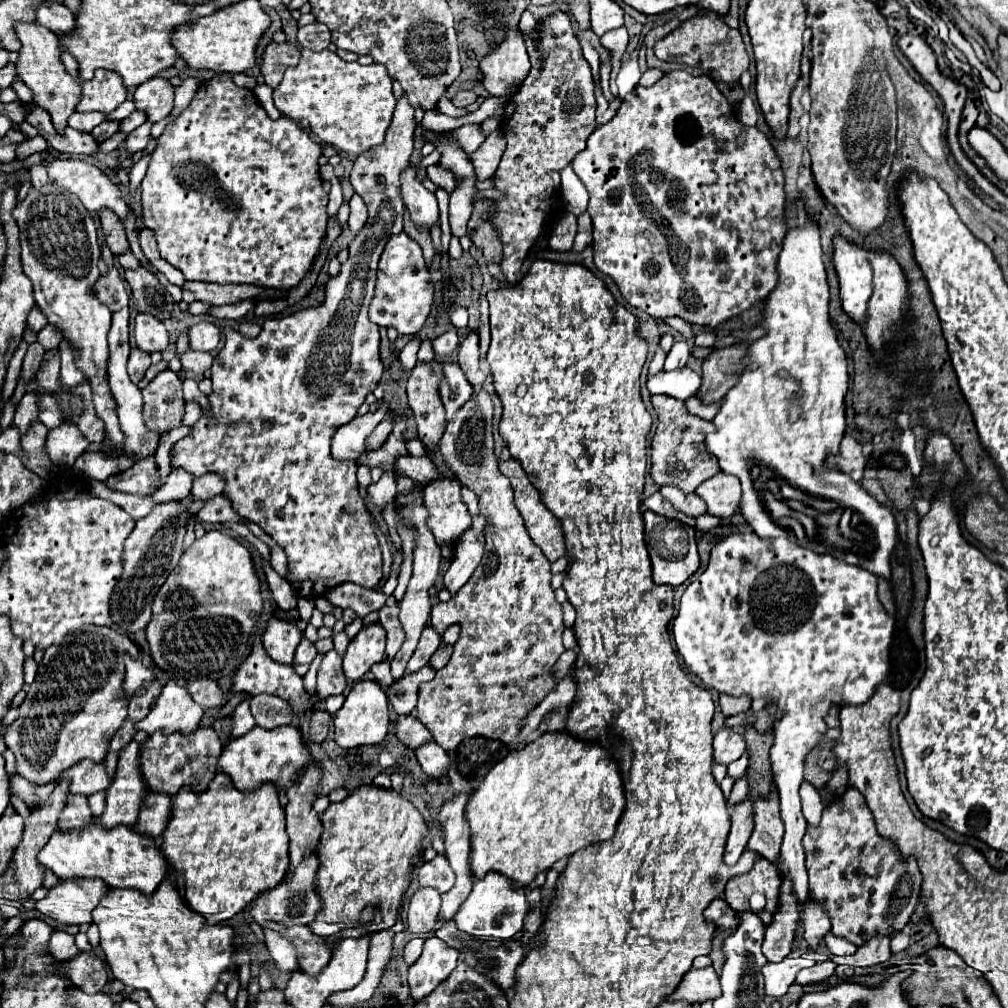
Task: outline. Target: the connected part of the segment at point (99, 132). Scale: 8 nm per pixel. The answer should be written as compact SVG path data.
M104 120L104 122L98 124L90 134L94 136L96 142L104 142L104 140L108 140L112 134L116 134L116 132L118 132L118 122L108 122L108 120Z

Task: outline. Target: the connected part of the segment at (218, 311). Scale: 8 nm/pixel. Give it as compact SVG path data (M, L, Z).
M244 300L244 302L228 304L228 306L212 306L208 314L214 316L216 320L240 320L252 308L254 308L254 300Z

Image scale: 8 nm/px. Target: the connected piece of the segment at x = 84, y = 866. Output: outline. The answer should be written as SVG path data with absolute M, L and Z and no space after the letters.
M98 822L80 830L56 830L48 844L40 850L38 862L62 880L76 876L102 878L108 888L136 888L144 894L152 894L168 870L162 852L148 836L136 834L128 826L114 826L106 830Z

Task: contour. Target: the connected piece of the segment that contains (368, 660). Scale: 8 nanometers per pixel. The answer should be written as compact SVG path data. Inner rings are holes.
M372 624L356 634L344 654L344 674L348 680L358 682L372 668L372 664L384 660L386 632L382 626Z

